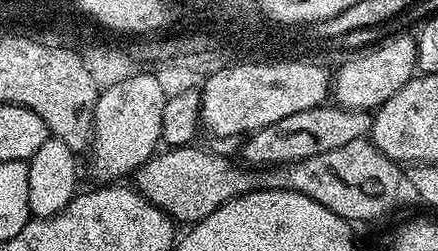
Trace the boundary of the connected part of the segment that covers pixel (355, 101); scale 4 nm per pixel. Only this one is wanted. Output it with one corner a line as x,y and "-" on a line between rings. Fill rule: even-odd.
401,32
395,33
394,36
385,34
376,43
372,43
368,47
362,47
352,54
354,56
347,57
338,66
337,72
335,68
335,75
331,80
332,99
337,99
334,101
342,108
350,108
360,112
376,110
380,108
383,102
387,102
387,98
391,98
391,94
395,94
407,81
413,79
417,72
417,42
412,35
404,36

